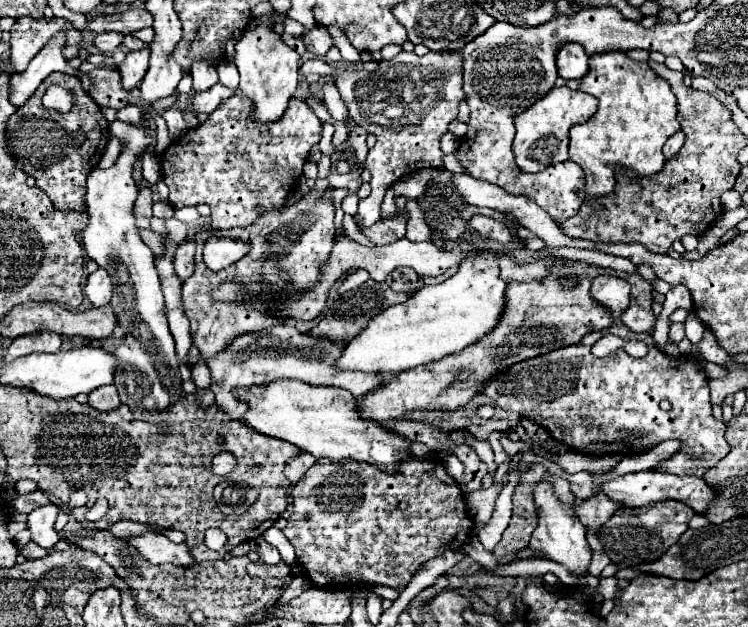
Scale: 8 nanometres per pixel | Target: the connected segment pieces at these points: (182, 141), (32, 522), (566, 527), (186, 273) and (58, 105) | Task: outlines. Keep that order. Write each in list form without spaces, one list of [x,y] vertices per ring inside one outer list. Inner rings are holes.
[[[238,93],[236,97],[226,99],[214,113],[210,113],[210,117],[208,117],[202,125],[186,131],[182,137],[178,137],[178,139],[174,139],[174,141],[170,143],[170,147],[168,147],[168,149],[164,151],[164,155],[162,155],[162,167],[160,167],[160,171],[162,171],[162,181],[164,181],[164,183],[168,185],[168,189],[170,189],[170,205],[172,205],[174,209],[194,207],[194,205],[204,203],[204,205],[208,205],[208,207],[212,209],[212,227],[214,227],[214,229],[232,229],[232,227],[250,227],[250,225],[252,225],[260,215],[264,215],[266,211],[278,209],[278,207],[282,207],[282,205],[286,203],[286,199],[292,195],[294,185],[296,185],[296,183],[300,181],[300,177],[302,177],[302,167],[304,167],[304,163],[308,161],[306,157],[310,155],[310,149],[320,141],[320,125],[322,125],[322,123],[320,123],[320,119],[310,111],[310,107],[308,107],[304,101],[300,101],[300,99],[290,99],[290,105],[288,105],[286,113],[282,115],[282,119],[272,121],[272,123],[260,123],[260,121],[252,119],[252,117],[250,117],[252,111],[254,111],[254,103],[252,103],[246,95]]]
[[[46,503],[36,507],[28,515],[28,531],[32,533],[32,541],[38,545],[56,545],[60,541],[60,535],[54,531],[56,515],[60,507],[56,503]]]
[[[540,481],[534,489],[534,503],[538,507],[538,527],[534,529],[534,535],[532,535],[532,541],[530,541],[530,547],[532,549],[538,549],[542,551],[548,559],[564,565],[570,573],[574,575],[584,575],[588,571],[588,565],[590,565],[590,557],[592,557],[592,551],[586,543],[586,529],[584,525],[578,521],[572,505],[566,505],[562,503],[556,495],[554,495],[554,489],[548,481]]]
[[[186,241],[176,249],[174,269],[176,269],[176,275],[182,283],[194,273],[194,249],[196,249],[196,245],[192,241]]]
[[[50,85],[50,89],[46,89],[44,97],[42,97],[42,105],[46,109],[56,109],[62,113],[70,113],[74,107],[74,95],[60,87],[60,85]]]

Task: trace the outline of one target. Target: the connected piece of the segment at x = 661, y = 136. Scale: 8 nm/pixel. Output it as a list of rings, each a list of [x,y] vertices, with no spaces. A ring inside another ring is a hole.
[[[608,53],[608,55],[592,55],[590,57],[590,71],[580,81],[580,91],[592,95],[598,99],[598,111],[580,125],[574,125],[570,129],[570,159],[578,163],[586,175],[586,195],[588,197],[600,197],[610,195],[614,191],[614,169],[620,163],[620,167],[632,169],[638,177],[640,175],[652,175],[658,173],[664,167],[664,155],[662,145],[670,135],[680,131],[680,123],[676,119],[678,103],[674,93],[670,91],[670,85],[660,79],[648,63],[634,61],[626,53]]]

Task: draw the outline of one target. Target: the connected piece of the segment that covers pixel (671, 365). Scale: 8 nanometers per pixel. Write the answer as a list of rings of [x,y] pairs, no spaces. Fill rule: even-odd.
[[[588,333],[580,343],[572,347],[556,349],[536,359],[516,363],[516,367],[510,367],[508,371],[504,371],[504,375],[488,383],[488,387],[484,387],[484,395],[488,395],[494,401],[494,405],[500,405],[506,411],[514,411],[534,421],[536,425],[544,427],[552,439],[564,443],[568,449],[574,449],[578,453],[606,455],[606,453],[622,451],[622,455],[630,455],[632,451],[636,453],[648,451],[666,439],[678,439],[682,443],[680,449],[668,461],[662,461],[654,467],[654,471],[672,473],[678,477],[684,477],[684,475],[702,477],[704,471],[708,471],[712,465],[716,465],[720,459],[724,459],[730,453],[730,447],[724,439],[726,425],[712,417],[708,377],[692,355],[684,353],[678,359],[674,359],[654,345],[652,335],[642,333],[640,339],[648,343],[646,357],[636,359],[636,357],[630,357],[624,349],[618,349],[610,353],[608,357],[598,359],[590,351],[598,339],[600,335]],[[662,399],[670,401],[672,407],[668,411],[662,411],[658,407]]]

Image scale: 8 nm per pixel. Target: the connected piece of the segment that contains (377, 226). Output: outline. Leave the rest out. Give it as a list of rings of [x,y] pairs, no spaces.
[[[392,217],[386,221],[378,221],[372,227],[362,227],[360,229],[372,243],[376,245],[388,245],[404,237],[406,233],[406,221],[400,217]]]

